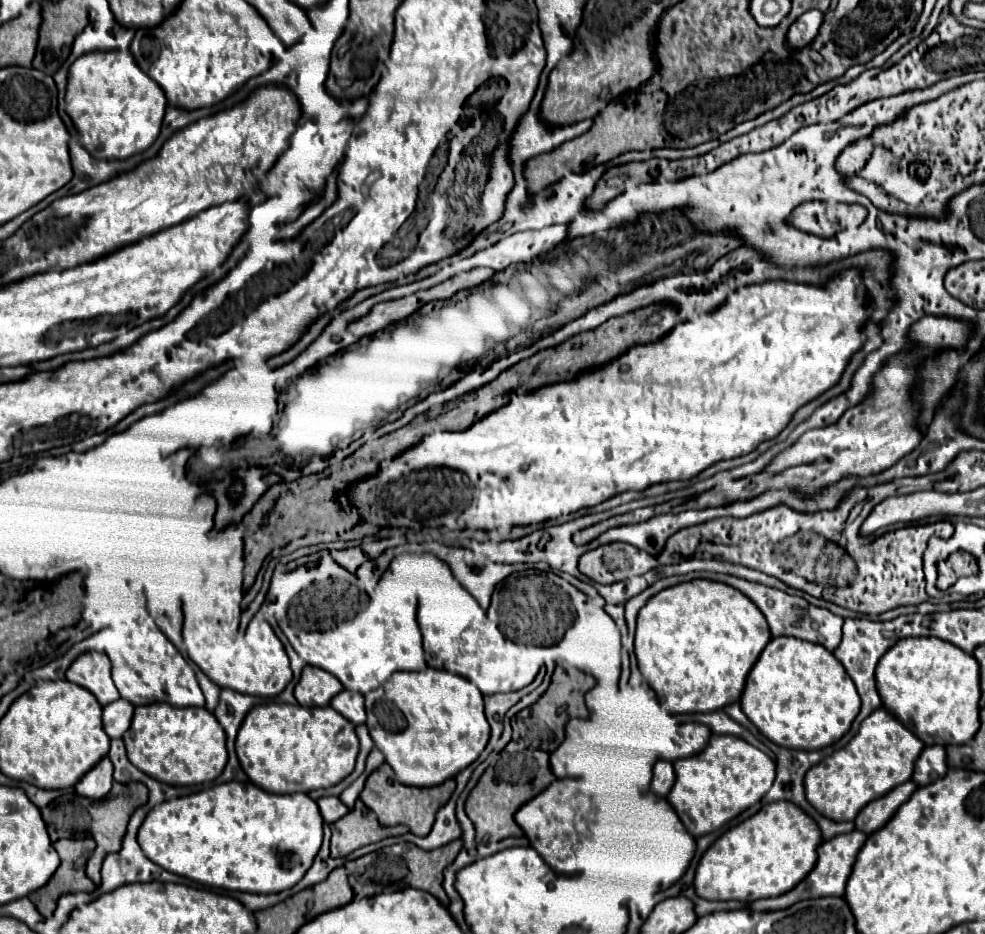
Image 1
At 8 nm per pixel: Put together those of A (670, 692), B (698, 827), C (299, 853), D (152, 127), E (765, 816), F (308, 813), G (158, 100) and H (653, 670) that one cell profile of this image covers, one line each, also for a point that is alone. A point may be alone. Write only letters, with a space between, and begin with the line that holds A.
A H
B
C F
D G
E

